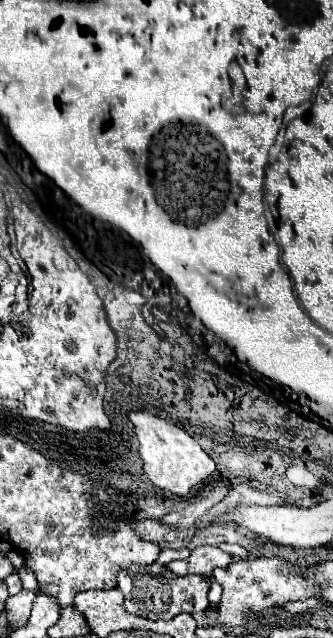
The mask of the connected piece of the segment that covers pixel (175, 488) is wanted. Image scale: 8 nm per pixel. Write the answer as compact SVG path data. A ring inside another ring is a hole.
M131 412L129 420L135 426L139 440L139 456L143 460L143 472L159 488L171 488L173 494L185 494L209 474L215 472L215 462L203 452L203 448L179 426L157 418L149 412Z

